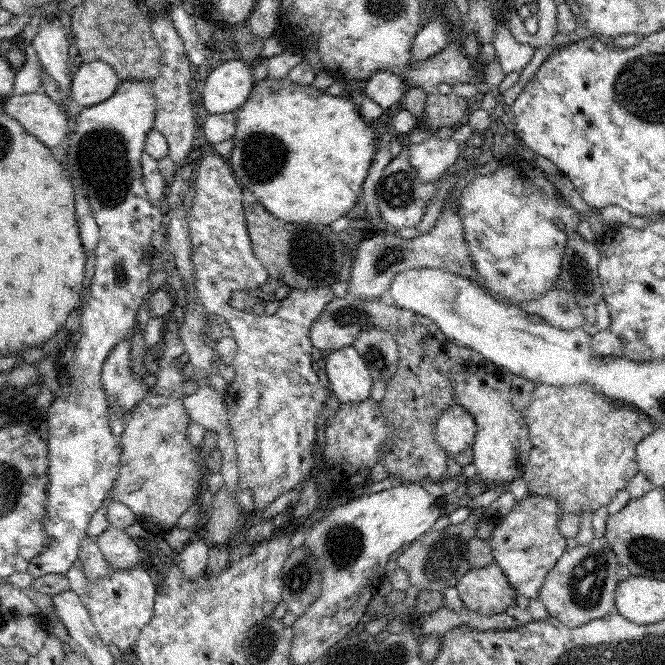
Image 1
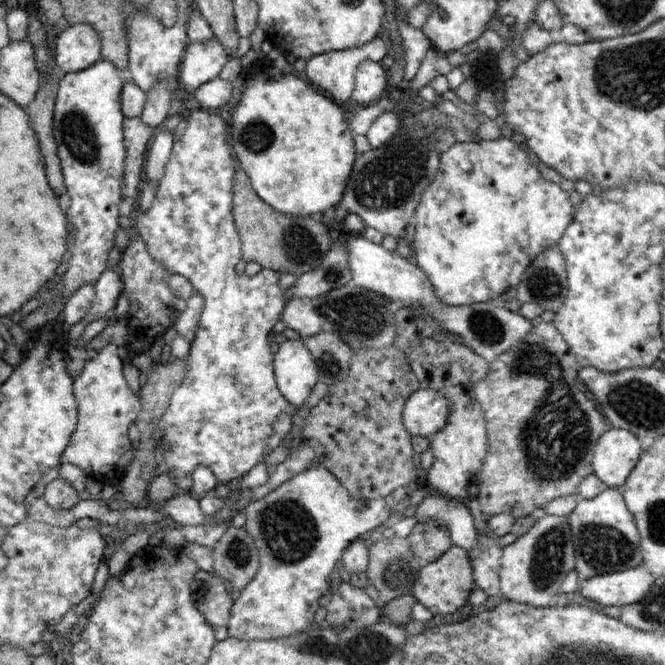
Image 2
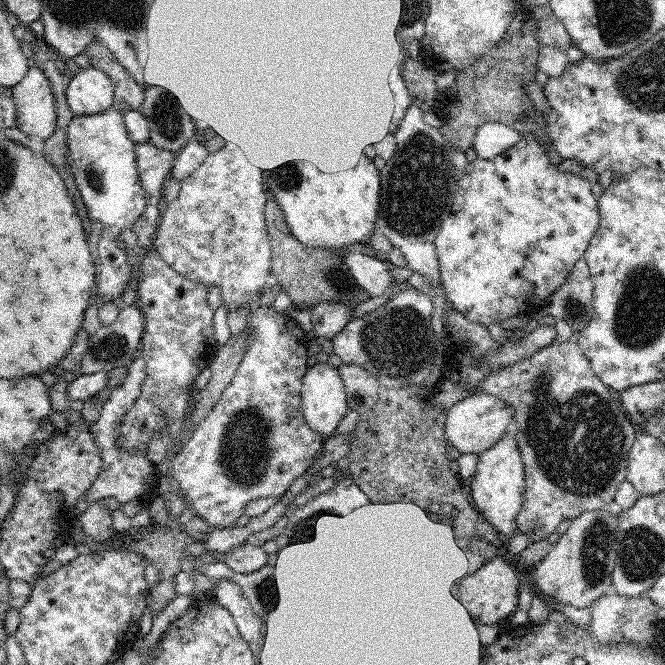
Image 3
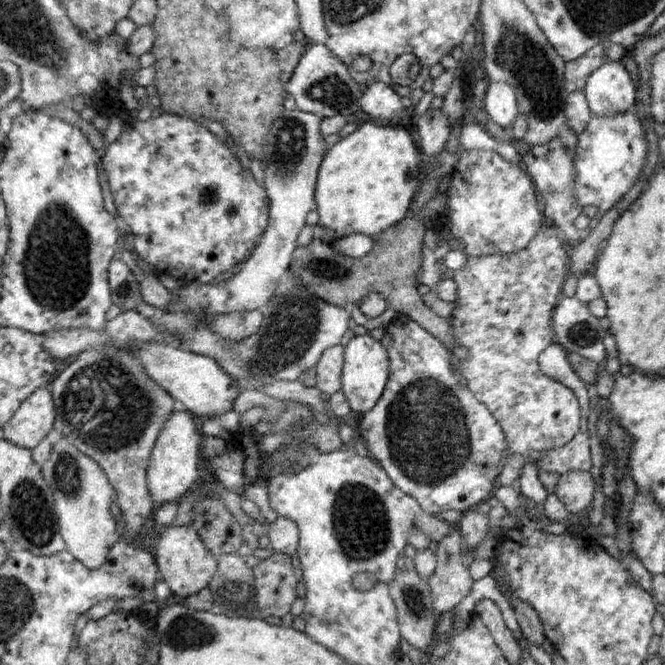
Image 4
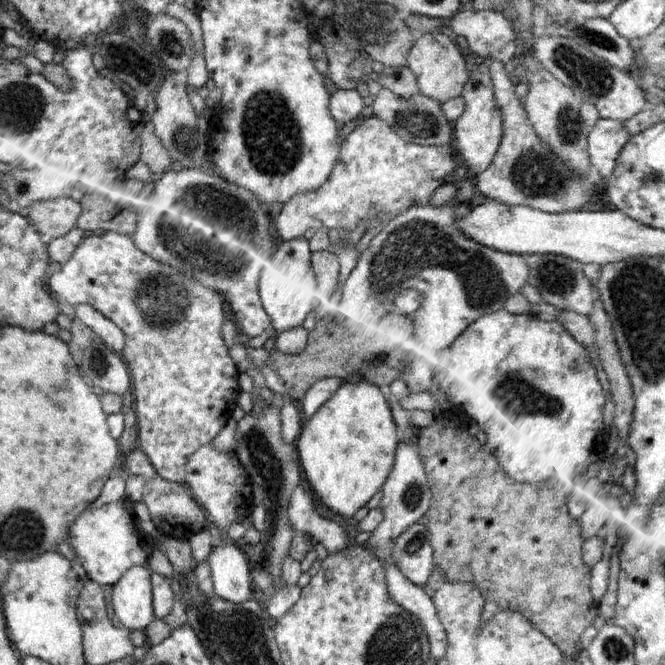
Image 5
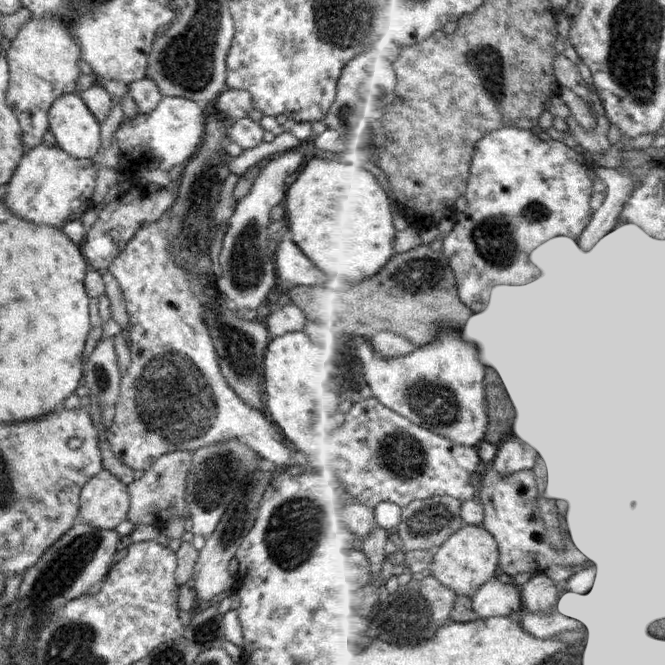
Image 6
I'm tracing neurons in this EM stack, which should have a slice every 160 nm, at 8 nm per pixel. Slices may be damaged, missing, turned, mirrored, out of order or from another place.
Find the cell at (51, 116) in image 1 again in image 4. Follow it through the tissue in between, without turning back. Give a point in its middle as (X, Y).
(661, 71)

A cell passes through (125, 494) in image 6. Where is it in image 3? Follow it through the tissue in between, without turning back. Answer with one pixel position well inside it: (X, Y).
(97, 521)

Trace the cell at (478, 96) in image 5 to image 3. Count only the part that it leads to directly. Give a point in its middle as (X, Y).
(498, 489)

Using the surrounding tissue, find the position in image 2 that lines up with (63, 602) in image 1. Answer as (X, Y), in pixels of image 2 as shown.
(3, 566)

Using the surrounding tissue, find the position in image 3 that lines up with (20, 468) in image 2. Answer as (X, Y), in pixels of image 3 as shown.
(60, 509)

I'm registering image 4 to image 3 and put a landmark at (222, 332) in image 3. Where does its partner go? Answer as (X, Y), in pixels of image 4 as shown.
(462, 321)

